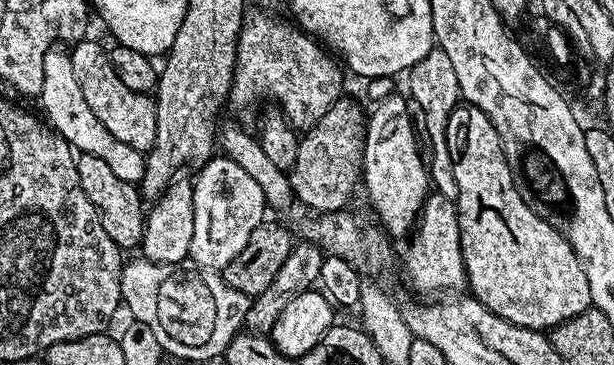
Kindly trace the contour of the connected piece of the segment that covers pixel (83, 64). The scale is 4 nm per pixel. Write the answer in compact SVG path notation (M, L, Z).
M88 37L82 43L70 48L69 54L73 65L73 74L77 76L77 85L81 85L81 93L85 93L85 101L89 101L89 109L97 113L97 121L117 137L117 141L125 141L125 145L133 145L133 149L148 152L157 137L157 113L155 100L150 94L142 95L131 91L129 85L121 82L121 77L113 73L113 65L108 48L94 43Z

